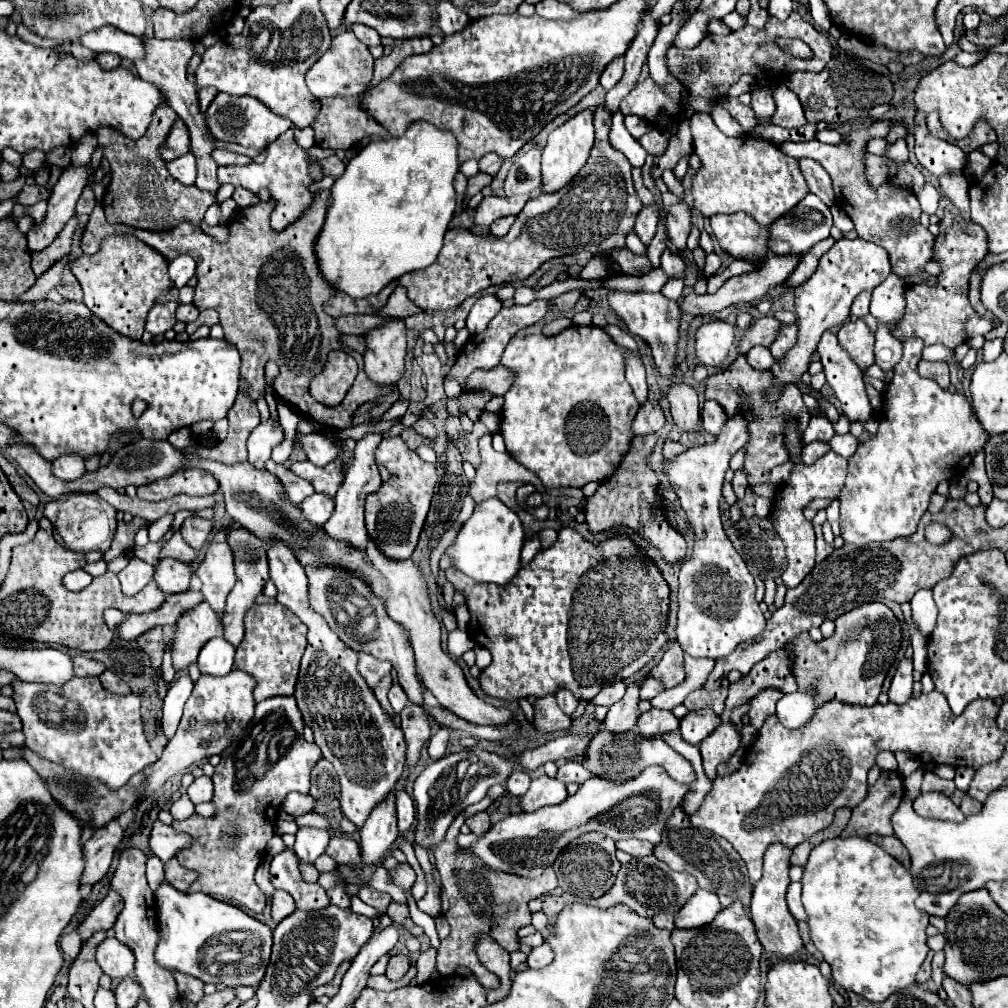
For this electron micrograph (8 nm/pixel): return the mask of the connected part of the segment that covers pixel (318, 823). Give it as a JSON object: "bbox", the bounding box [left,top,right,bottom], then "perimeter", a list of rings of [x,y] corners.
{"bbox":[295,813,330,830],"perimeter":[[[308,813],[302,816],[296,816],[295,823],[300,827],[312,826],[312,827],[318,827],[326,830],[330,829],[330,825],[326,817],[319,815],[317,813]]]}

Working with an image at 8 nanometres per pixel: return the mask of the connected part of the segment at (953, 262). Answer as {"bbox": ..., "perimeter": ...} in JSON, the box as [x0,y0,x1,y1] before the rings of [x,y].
{"bbox":[896,213,988,349],"perimeter":[[[946,213],[940,221],[940,235],[936,237],[936,253],[934,259],[942,261],[942,273],[938,275],[940,285],[936,289],[928,289],[926,285],[912,285],[906,293],[906,315],[900,321],[900,329],[896,329],[896,339],[904,341],[904,337],[920,337],[924,345],[942,343],[950,349],[966,341],[964,321],[974,317],[976,311],[968,303],[968,279],[976,263],[980,263],[988,253],[988,237],[982,227],[972,225],[972,229],[960,229],[956,221]]]}

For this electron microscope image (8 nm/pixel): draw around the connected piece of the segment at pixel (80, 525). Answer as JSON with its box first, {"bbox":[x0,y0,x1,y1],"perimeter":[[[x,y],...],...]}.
{"bbox":[44,493,116,553],"perimeter":[[[72,493],[64,501],[48,503],[44,515],[52,521],[56,535],[68,549],[78,553],[110,549],[110,543],[116,533],[116,509],[102,501],[96,493]]]}

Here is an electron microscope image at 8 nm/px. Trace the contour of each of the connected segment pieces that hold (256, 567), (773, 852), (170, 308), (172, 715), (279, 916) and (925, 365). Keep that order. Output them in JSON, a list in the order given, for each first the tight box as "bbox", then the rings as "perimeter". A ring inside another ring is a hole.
[{"bbox":[222,527,268,647],"perimeter":[[[242,527],[228,531],[228,543],[232,545],[232,551],[236,553],[236,577],[238,577],[238,581],[228,595],[222,623],[224,623],[224,639],[238,647],[240,641],[244,639],[244,613],[256,605],[256,597],[262,593],[262,589],[268,581],[268,563],[266,563],[268,559],[266,559],[264,541]]]},{"bbox":[750,843,804,957],"perimeter":[[[780,843],[770,845],[768,851],[764,853],[764,875],[754,885],[752,903],[750,903],[750,917],[752,917],[752,923],[756,927],[758,941],[762,943],[766,953],[776,953],[776,955],[782,955],[782,957],[790,957],[804,947],[804,943],[798,935],[796,919],[790,917],[788,907],[786,907],[786,897],[784,895],[786,895],[786,889],[788,889],[788,883],[790,883],[788,869],[790,869],[790,851]]]},{"bbox":[146,301,180,337],"perimeter":[[[178,301],[156,303],[156,305],[150,309],[148,317],[146,317],[146,331],[156,337],[156,335],[162,335],[162,333],[166,333],[168,329],[172,329],[174,323],[176,323],[174,311],[176,311],[178,305],[180,305]]]},{"bbox":[162,673,194,739],"perimeter":[[[182,673],[176,681],[172,681],[166,697],[164,697],[164,707],[162,707],[162,729],[164,735],[170,739],[176,733],[176,727],[182,717],[184,703],[188,701],[190,693],[194,689],[194,681],[190,679],[188,673]]]},{"bbox":[272,891,296,923],"perimeter":[[[274,891],[274,897],[272,897],[272,919],[276,923],[280,923],[284,917],[292,915],[294,911],[296,911],[296,907],[294,907],[294,901],[292,901],[290,893]]]},{"bbox":[918,361,950,389],"perimeter":[[[920,361],[918,363],[918,373],[928,377],[928,379],[934,379],[942,389],[948,389],[950,387],[950,371],[948,371],[948,365],[946,363],[930,363],[930,361]]]}]

